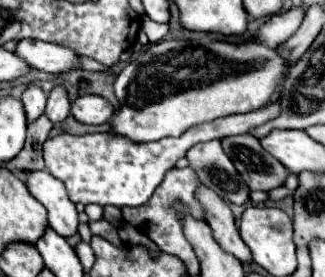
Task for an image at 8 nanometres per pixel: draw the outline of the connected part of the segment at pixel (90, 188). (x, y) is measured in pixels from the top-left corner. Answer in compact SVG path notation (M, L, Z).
M278 103L266 105L258 111L250 111L244 115L228 115L224 119L214 119L212 123L202 123L184 131L184 135L176 139L160 139L152 143L130 143L124 137L112 133L92 133L92 135L68 135L62 133L44 143L44 163L46 169L64 183L68 197L74 203L82 205L116 205L116 207L138 207L144 205L154 189L162 183L164 173L176 165L186 151L198 143L206 143L212 139L224 139L230 135L242 135L248 129L266 123L280 111Z

